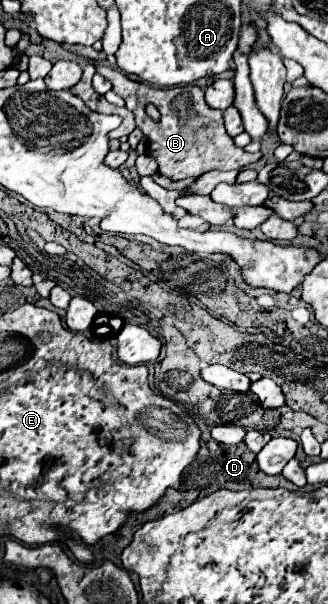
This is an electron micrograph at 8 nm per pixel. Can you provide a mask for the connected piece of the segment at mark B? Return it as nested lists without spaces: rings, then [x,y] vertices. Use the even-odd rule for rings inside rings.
[[[95,64],[95,70],[113,84],[113,92],[125,98],[125,106],[135,112],[137,128],[149,138],[147,154],[151,154],[159,164],[159,174],[171,180],[185,180],[189,176],[201,176],[209,170],[241,170],[261,158],[261,152],[247,154],[243,148],[233,144],[233,138],[223,126],[223,112],[213,110],[205,104],[203,90],[199,86],[175,86],[175,88],[151,88],[143,82],[127,78],[123,72]],[[153,104],[161,118],[155,122],[147,116],[145,106]]]

